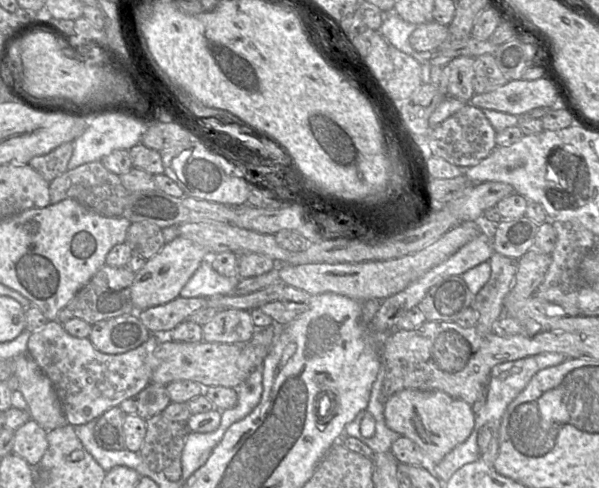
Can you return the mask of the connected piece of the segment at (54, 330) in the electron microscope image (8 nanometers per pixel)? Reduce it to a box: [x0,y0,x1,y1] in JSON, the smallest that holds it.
[27,321,163,426]

